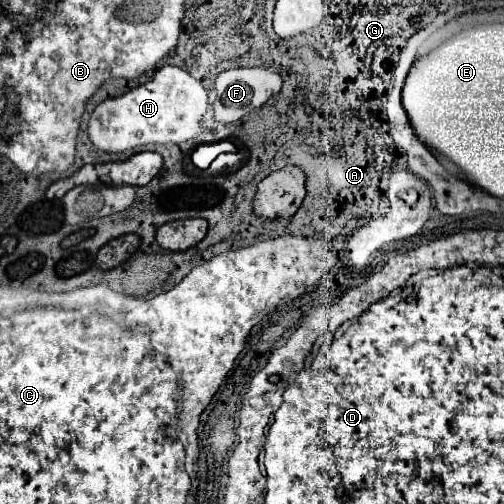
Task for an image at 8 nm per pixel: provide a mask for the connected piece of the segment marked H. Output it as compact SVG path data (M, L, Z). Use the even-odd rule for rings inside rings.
M162 66L150 82L98 104L90 116L88 134L104 152L124 152L142 144L180 144L202 132L200 120L206 108L208 92L196 78L178 66Z

